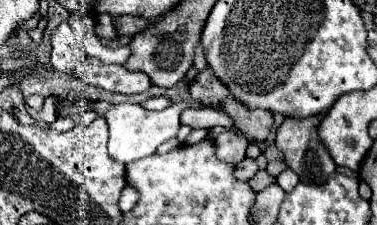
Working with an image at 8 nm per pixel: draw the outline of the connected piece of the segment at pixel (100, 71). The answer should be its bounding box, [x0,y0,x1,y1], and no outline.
[83,58,151,94]

